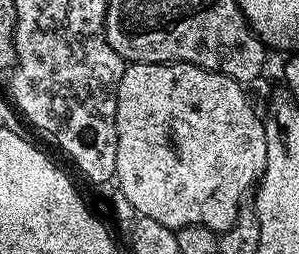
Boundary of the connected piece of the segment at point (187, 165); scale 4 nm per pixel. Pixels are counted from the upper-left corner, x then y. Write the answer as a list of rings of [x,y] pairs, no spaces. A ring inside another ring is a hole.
[[[130,63],[123,68],[122,78],[118,84],[118,102],[116,103],[116,176],[120,188],[124,195],[128,197],[128,202],[138,213],[139,217],[156,219],[156,223],[164,223],[164,227],[175,231],[188,227],[189,225],[199,225],[208,227],[217,234],[232,223],[236,223],[239,213],[243,212],[242,200],[246,197],[246,192],[253,190],[257,186],[264,167],[266,166],[266,156],[268,155],[268,143],[266,142],[266,126],[263,118],[258,117],[256,110],[250,106],[250,101],[246,98],[243,82],[233,81],[228,75],[215,73],[212,69],[202,69],[199,65],[187,65],[185,63],[163,63],[160,65],[148,65],[145,63]]]

